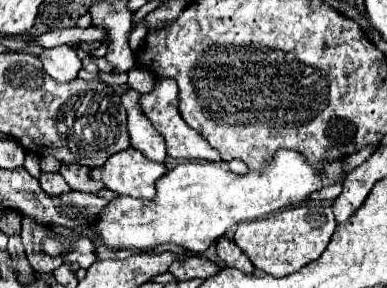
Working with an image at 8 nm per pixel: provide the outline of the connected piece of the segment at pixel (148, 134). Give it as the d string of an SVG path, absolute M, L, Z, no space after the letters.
M125 90L121 96L123 106L127 108L127 128L131 134L131 146L139 152L143 152L149 160L153 162L163 162L165 160L165 142L161 140L161 134L153 128L153 124L147 120L147 116L141 112L137 106L139 102L139 92L137 90Z

